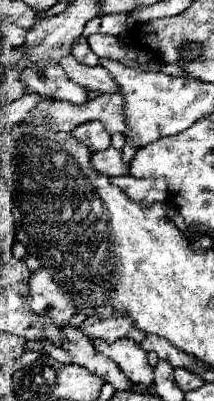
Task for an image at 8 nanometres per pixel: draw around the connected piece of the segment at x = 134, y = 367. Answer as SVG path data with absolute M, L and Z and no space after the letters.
M122 337L110 345L106 345L106 341L92 341L92 345L96 351L110 357L132 383L152 383L154 369L146 361L146 351L136 341Z

